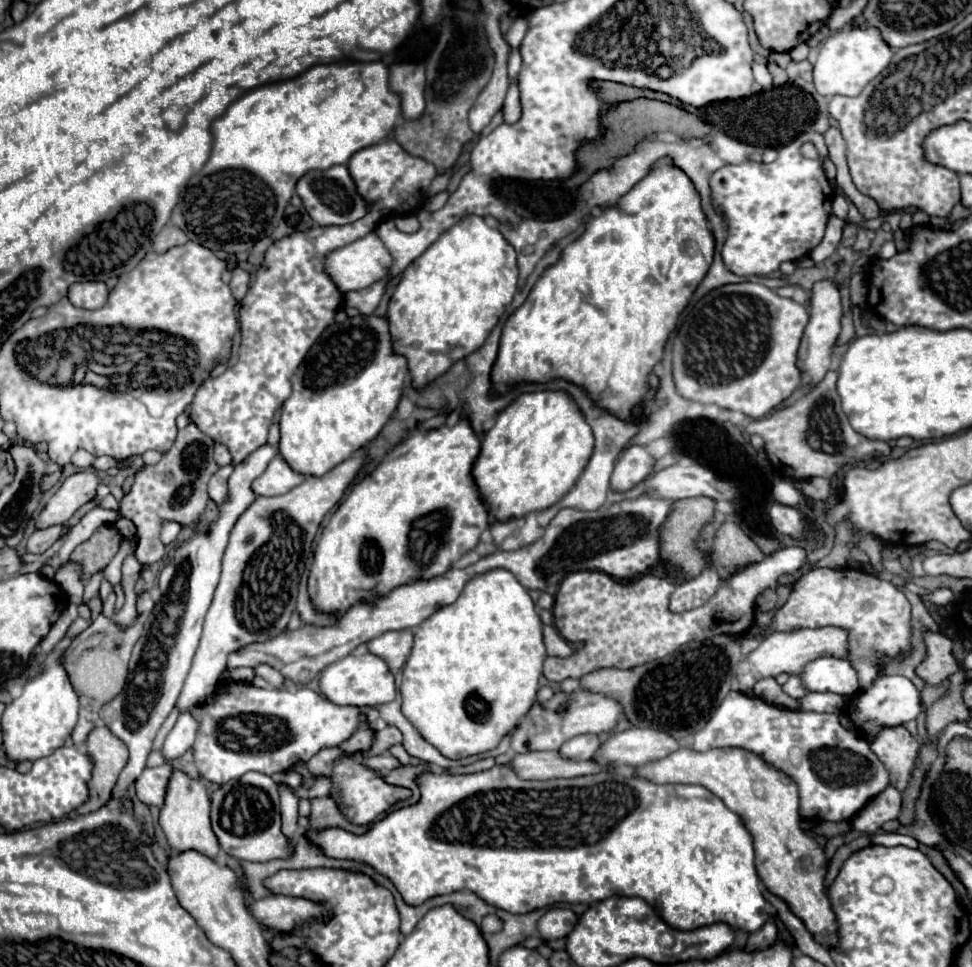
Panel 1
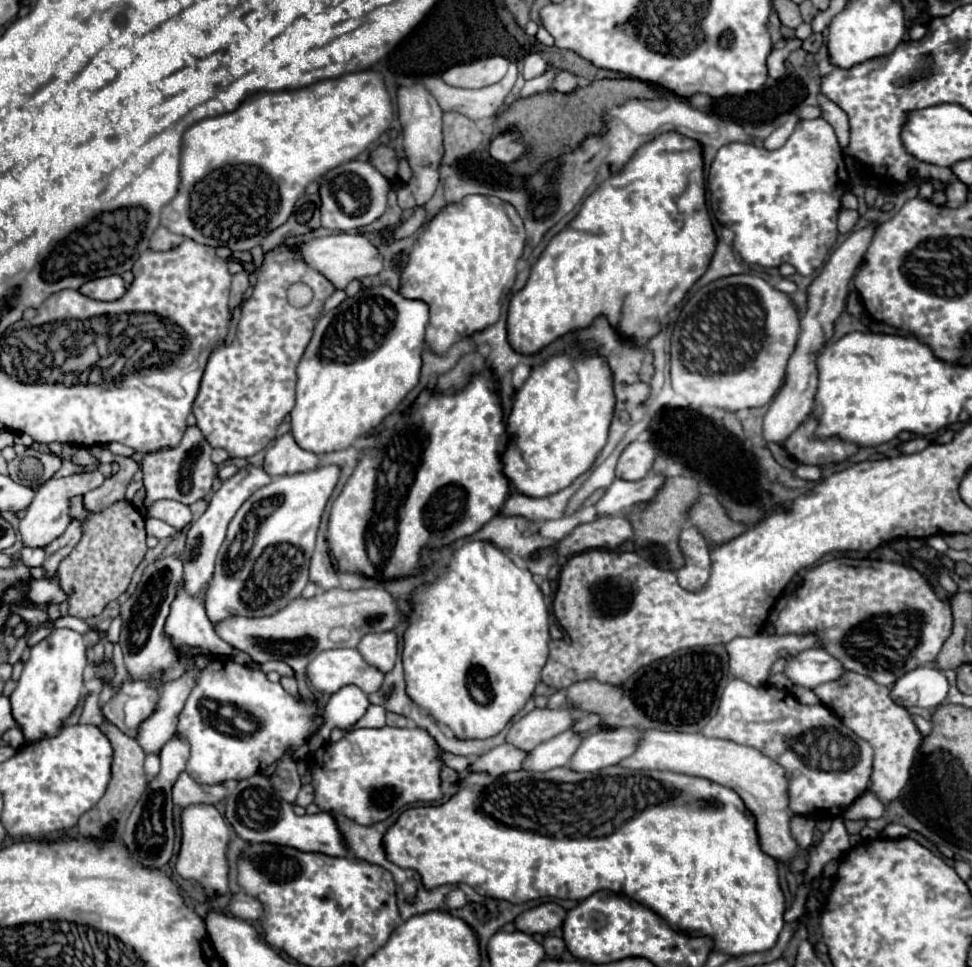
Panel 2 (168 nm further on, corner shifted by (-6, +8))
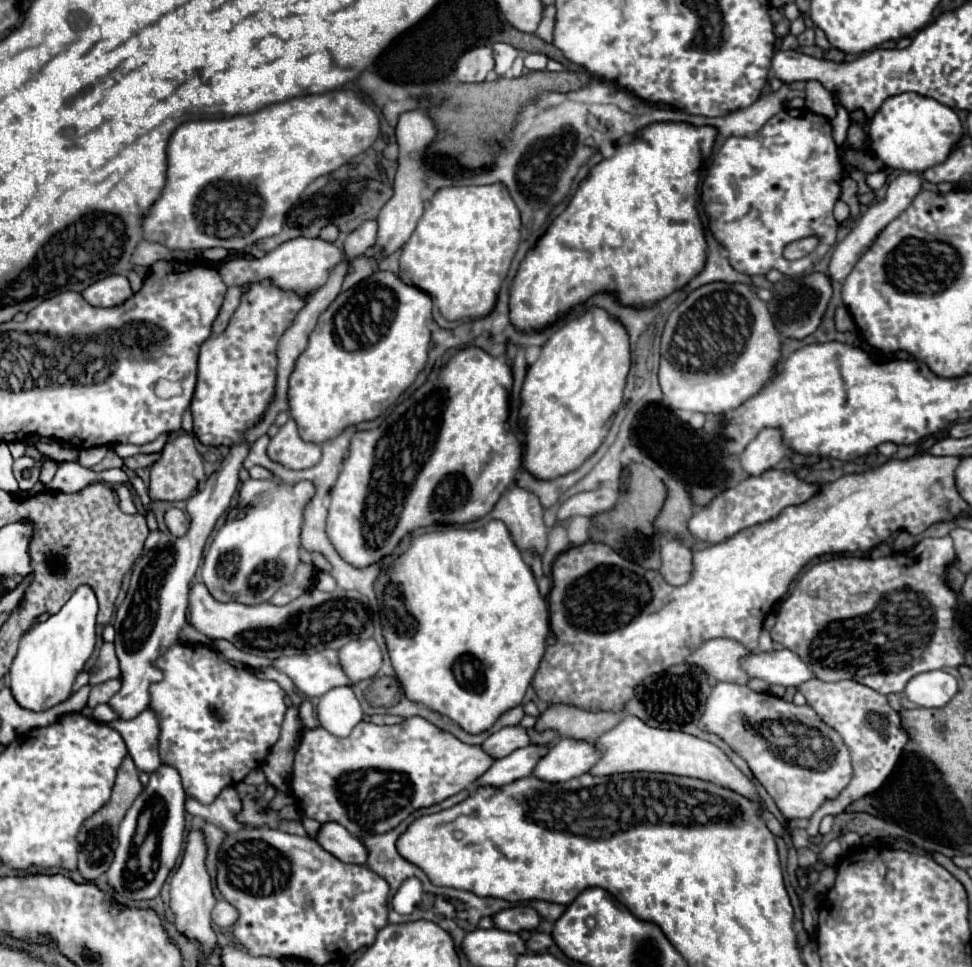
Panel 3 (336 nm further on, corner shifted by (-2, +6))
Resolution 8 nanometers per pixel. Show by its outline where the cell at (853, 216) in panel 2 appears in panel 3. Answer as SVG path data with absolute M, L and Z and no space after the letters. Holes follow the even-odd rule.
M843 178L843 182L841 181L840 199L848 203L848 207L850 207L850 217L848 217L844 223L840 223L840 227L850 225L850 223L852 223L852 221L854 221L854 219L860 215L860 205L858 205L857 190L857 184L852 178Z

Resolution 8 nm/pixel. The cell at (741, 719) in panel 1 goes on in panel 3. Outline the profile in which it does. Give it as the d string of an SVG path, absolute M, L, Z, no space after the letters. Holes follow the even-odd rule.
M718 683L712 689L710 701L706 703L706 713L702 715L702 721L698 721L698 727L702 731L716 733L742 759L746 759L754 777L768 791L768 795L774 799L774 803L778 805L780 813L786 819L798 819L798 817L808 819L808 817L812 817L820 805L838 797L838 793L850 783L852 773L854 773L850 751L844 745L842 737L832 727L828 727L812 711L812 707L808 707L808 705L796 707L794 703L788 703L788 701L784 701L772 693L756 693L756 691L748 689L746 685Z

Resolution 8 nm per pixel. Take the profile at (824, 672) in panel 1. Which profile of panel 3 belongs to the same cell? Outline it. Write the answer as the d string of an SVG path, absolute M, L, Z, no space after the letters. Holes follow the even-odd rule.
M790 649L772 653L752 653L742 659L742 667L750 677L764 679L770 685L800 687L802 683L814 679L812 669Z

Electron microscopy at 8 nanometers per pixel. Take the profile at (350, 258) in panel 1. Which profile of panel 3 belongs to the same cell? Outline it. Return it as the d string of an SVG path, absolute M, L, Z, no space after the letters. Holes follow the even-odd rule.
M296 237L296 239L282 243L274 251L266 253L266 257L262 257L262 259L246 259L244 256L228 259L224 265L218 267L218 273L222 275L222 281L228 287L258 283L262 279L272 279L278 287L304 295L308 291L320 289L328 281L334 267L340 265L342 261L344 261L344 251L340 247L336 247L334 243L328 243L320 237L316 237L316 239Z

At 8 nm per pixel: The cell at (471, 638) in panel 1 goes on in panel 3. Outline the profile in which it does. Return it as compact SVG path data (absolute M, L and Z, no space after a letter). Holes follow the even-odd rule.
M490 521L482 529L472 529L472 531L450 529L444 533L420 535L410 541L408 551L394 561L388 575L390 575L390 583L394 583L398 587L398 591L402 593L402 607L392 605L392 609L388 609L388 611L394 611L394 619L384 619L384 639L388 645L392 667L396 671L396 679L400 681L400 685L410 701L422 703L428 709L452 719L466 733L472 733L472 735L478 735L478 733L490 729L506 711L510 711L522 703L524 693L526 693L526 689L542 661L544 649L546 649L546 640L550 631L549 612L545 598L538 593L532 569L524 563L522 553L514 545L514 541L502 521Z

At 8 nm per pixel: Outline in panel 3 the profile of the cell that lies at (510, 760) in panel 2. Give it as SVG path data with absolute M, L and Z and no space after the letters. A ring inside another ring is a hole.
M410 717L398 725L360 721L348 737L334 737L322 727L304 729L290 789L306 817L318 823L338 821L354 837L364 837L386 833L412 811L472 789L494 761L482 747L466 745L422 717Z

